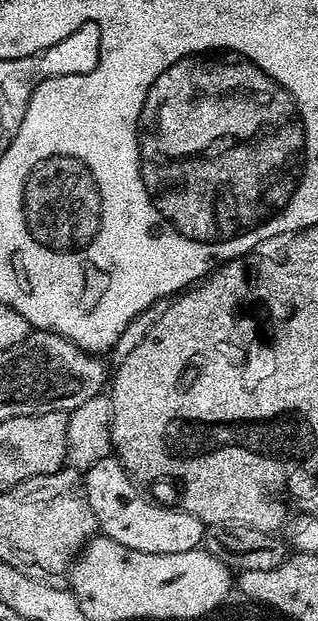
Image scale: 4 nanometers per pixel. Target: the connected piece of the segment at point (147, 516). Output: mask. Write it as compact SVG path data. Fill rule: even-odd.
M113 455L100 458L96 466L85 469L84 487L88 506L92 506L92 514L96 514L98 532L103 536L120 542L120 546L128 546L132 550L140 550L144 554L184 554L184 550L192 550L202 544L202 536L207 525L200 518L183 512L177 507L161 508L150 500L141 496L139 485L130 479L130 474L120 461Z

